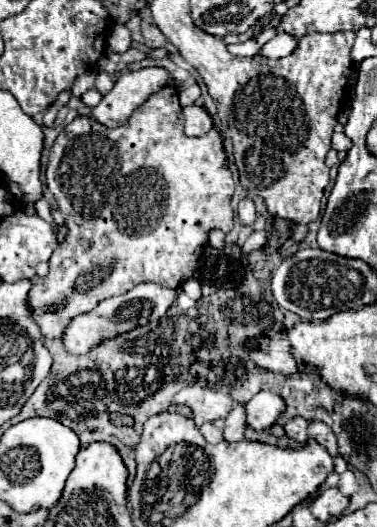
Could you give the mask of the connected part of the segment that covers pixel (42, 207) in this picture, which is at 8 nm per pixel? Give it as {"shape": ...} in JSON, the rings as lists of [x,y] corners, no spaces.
{"shape":[[[44,197],[36,203],[36,211],[38,211],[38,215],[40,215],[42,219],[46,219],[46,221],[52,225],[54,233],[58,233],[58,225],[54,223],[54,219],[52,219],[52,211],[50,211],[50,207],[48,207],[48,203],[46,203],[46,199],[44,199]]]}

